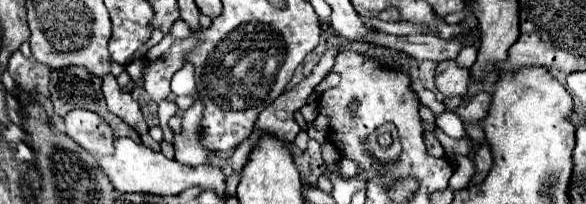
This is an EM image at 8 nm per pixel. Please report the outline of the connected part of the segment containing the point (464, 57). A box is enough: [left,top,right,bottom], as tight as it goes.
[456,46,478,68]

